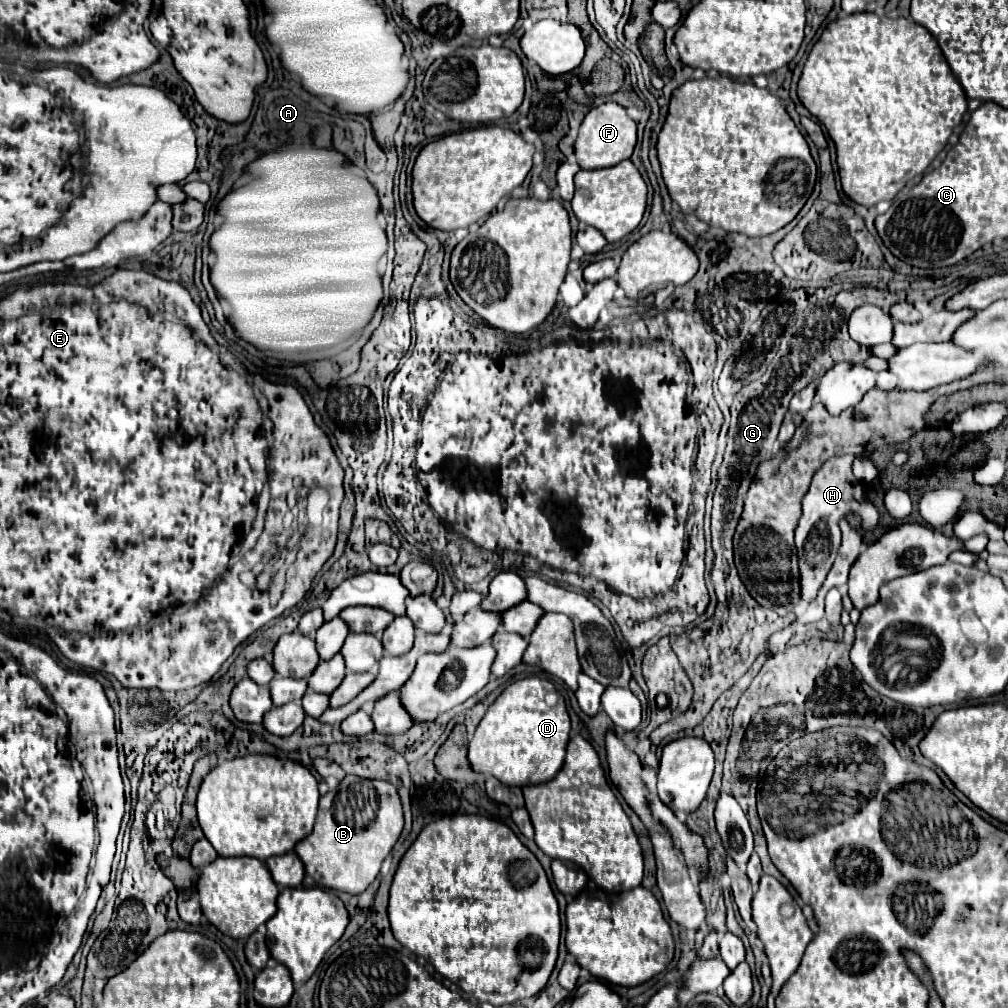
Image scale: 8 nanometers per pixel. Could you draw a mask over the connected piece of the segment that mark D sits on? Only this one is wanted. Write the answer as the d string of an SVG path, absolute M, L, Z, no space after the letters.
M523 678L507 686L489 706L469 742L469 762L475 772L487 772L507 786L549 782L563 766L571 720L563 696L549 680Z

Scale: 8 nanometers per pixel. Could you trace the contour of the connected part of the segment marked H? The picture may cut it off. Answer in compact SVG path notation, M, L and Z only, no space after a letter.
M855 456L831 458L817 470L813 476L811 488L803 498L803 516L795 530L795 544L799 552L799 570L801 570L801 596L805 602L811 602L817 596L827 572L831 570L837 550L841 546L841 528L839 520L847 514L857 514L863 520L863 530L871 530L879 522L879 512L865 494L865 484L853 476L851 464Z

